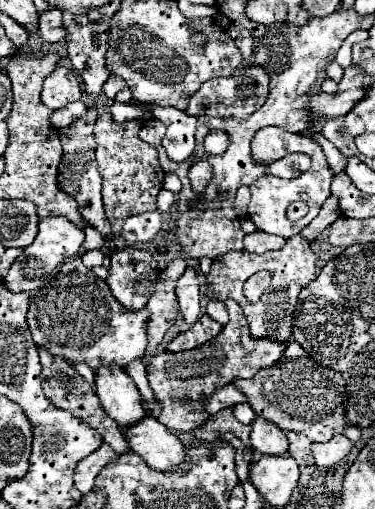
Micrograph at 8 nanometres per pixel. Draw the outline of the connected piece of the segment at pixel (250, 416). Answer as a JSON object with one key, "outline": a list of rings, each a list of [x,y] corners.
{"outline":[[[240,403],[240,405],[236,405],[232,413],[234,413],[234,417],[236,417],[240,423],[248,423],[248,425],[250,425],[250,423],[254,421],[254,417],[256,417],[256,413],[252,411],[252,407],[250,407],[248,403]]]}

